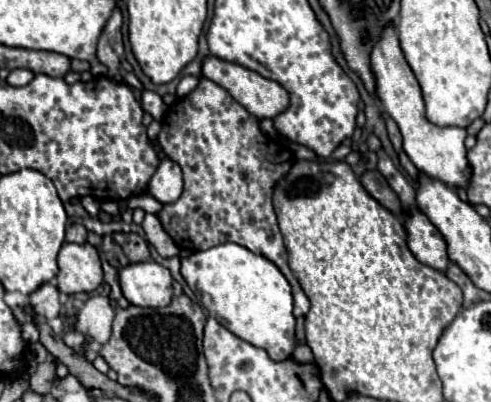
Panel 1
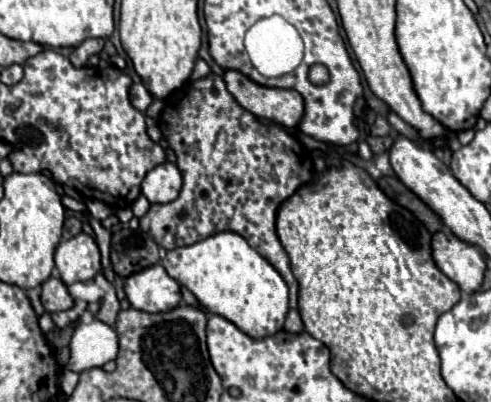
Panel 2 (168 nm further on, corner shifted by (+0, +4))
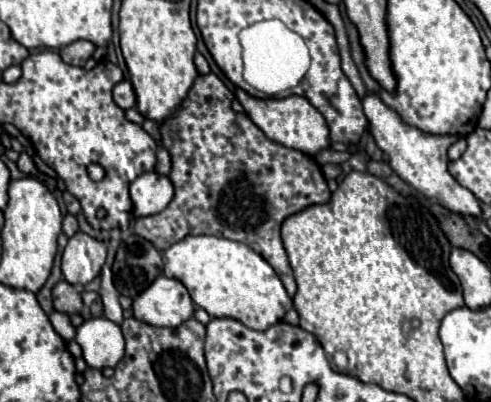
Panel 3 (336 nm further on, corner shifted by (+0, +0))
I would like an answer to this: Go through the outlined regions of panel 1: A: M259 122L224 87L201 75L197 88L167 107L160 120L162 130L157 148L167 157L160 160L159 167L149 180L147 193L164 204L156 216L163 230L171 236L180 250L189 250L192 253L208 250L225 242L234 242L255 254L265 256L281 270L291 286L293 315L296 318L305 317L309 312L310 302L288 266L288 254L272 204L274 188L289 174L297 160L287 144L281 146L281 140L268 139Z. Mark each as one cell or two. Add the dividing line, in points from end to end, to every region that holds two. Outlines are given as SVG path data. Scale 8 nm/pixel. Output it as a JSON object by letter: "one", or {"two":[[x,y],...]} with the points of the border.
{"A":{"two":[[167,157],[172,159],[180,168],[183,188],[176,200],[164,205]]}}

